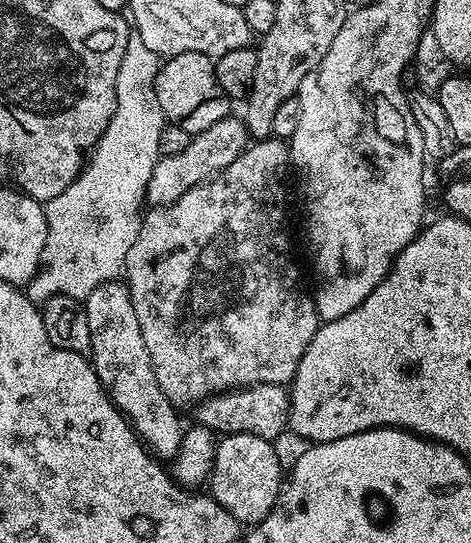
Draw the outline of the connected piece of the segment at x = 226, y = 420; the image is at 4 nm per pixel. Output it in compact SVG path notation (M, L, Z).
M254 384L251 388L244 388L241 390L235 390L233 392L219 392L217 396L209 396L207 400L202 401L201 404L197 405L196 412L198 412L198 418L196 418L197 423L206 428L210 428L211 431L215 434L227 434L230 433L232 435L240 434L243 432L244 434L252 434L258 435L262 439L266 439L268 441L274 442L277 441L277 436L287 431L289 422L290 422L290 393L287 391L285 387L281 384Z

